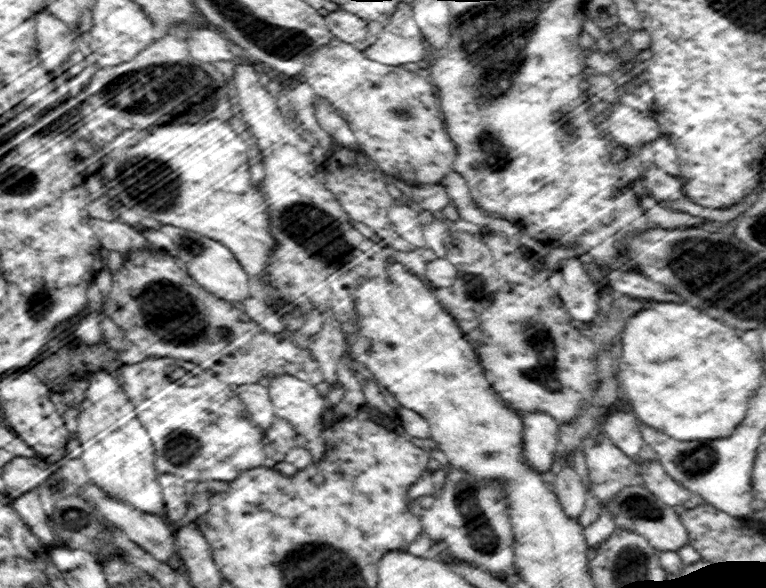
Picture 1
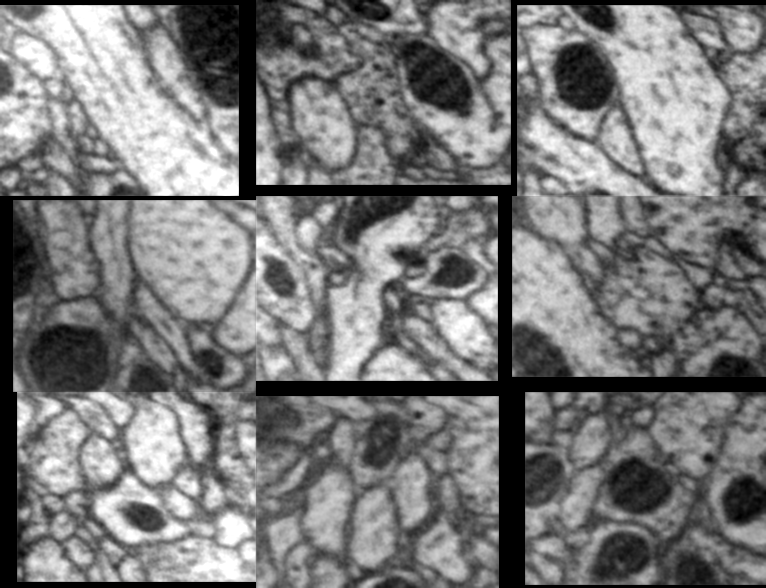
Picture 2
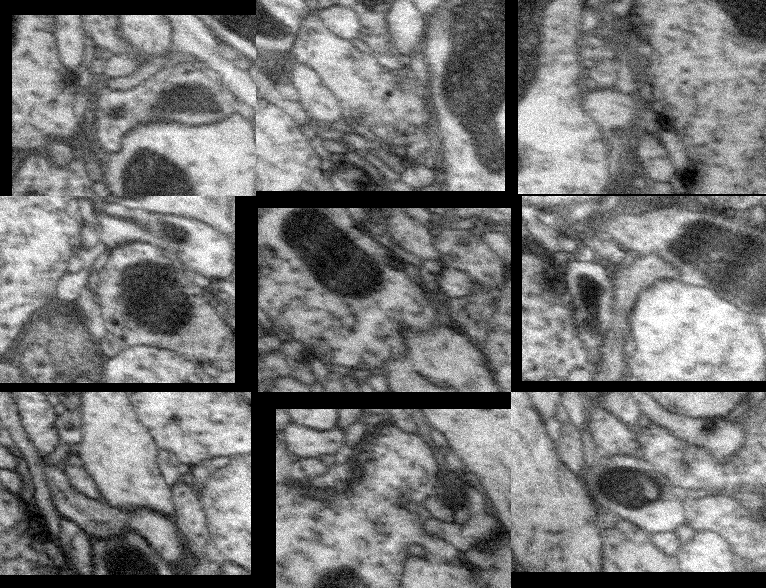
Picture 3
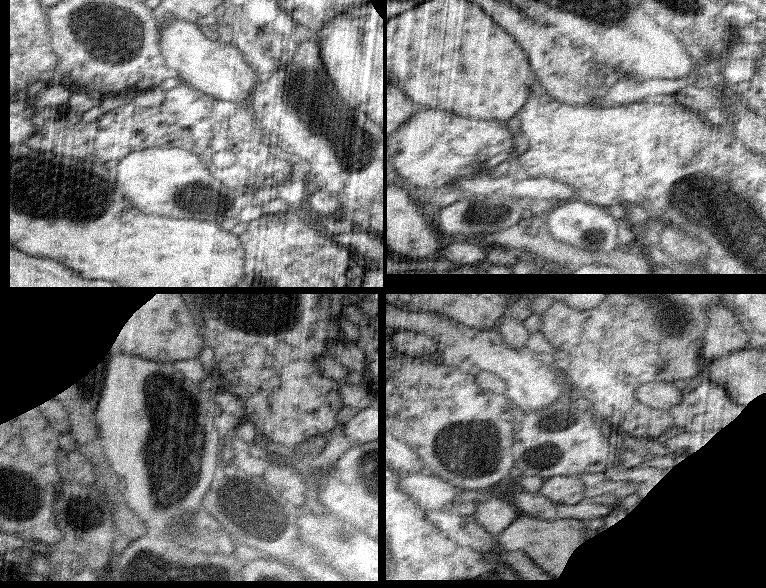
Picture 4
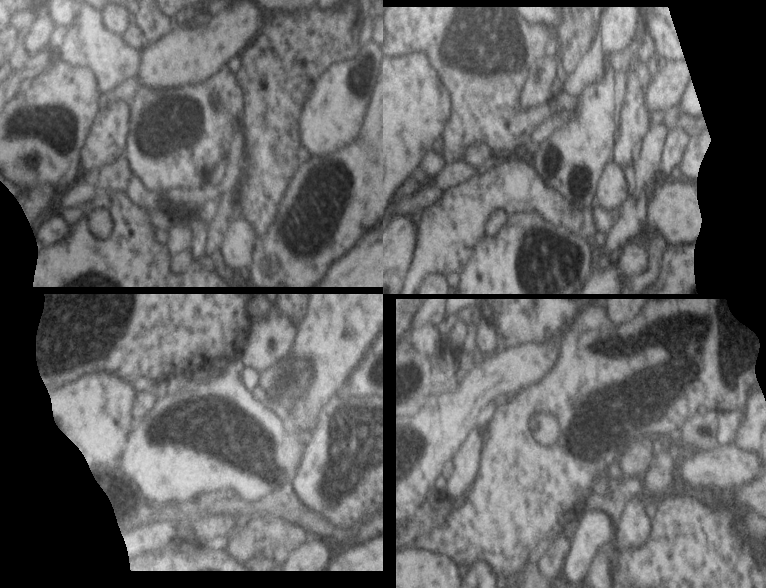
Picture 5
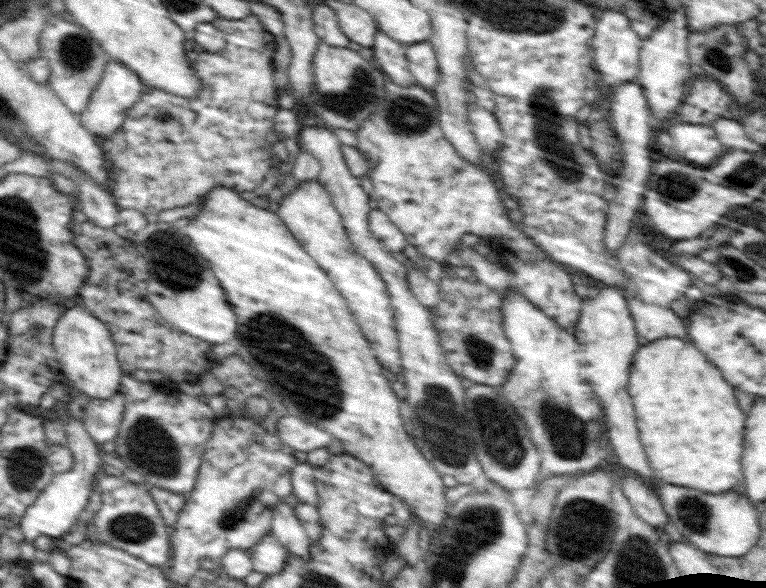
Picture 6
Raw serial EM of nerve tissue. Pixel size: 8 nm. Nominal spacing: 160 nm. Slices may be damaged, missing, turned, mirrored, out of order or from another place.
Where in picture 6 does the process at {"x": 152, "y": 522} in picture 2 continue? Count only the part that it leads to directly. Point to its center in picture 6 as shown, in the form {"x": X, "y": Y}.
{"x": 346, "y": 86}

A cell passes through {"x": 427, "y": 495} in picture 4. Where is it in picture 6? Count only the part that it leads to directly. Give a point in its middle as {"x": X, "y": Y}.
{"x": 487, "y": 130}

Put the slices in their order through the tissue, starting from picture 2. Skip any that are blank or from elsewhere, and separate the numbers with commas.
2, 6, 4, 5, 1, 3

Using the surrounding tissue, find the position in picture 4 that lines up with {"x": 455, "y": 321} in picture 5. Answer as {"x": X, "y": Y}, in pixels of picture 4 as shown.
{"x": 765, "y": 43}

